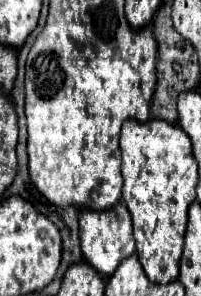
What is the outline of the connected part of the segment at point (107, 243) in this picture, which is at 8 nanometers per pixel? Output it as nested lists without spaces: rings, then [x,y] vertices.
[[[123,202],[115,204],[109,210],[91,210],[83,208],[79,214],[79,238],[85,262],[91,264],[101,276],[111,276],[119,262],[135,252],[135,238],[131,228],[131,216]]]

